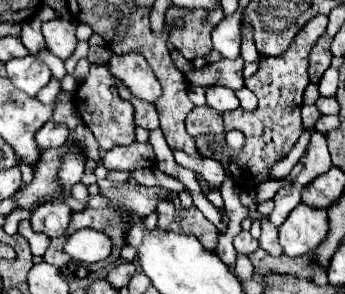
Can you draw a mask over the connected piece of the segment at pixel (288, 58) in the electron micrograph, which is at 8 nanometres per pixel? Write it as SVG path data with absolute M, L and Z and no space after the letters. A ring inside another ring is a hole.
M314 16L306 22L306 26L296 34L288 50L274 58L262 58L260 68L252 78L246 78L246 88L258 96L258 108L254 112L232 110L224 112L224 132L240 130L246 136L242 150L228 148L224 136L216 136L218 150L212 152L212 158L218 158L226 174L230 174L240 190L256 188L260 182L270 180L272 166L282 160L292 146L298 142L302 134L302 94L308 86L308 56L316 40L324 34L328 24L328 16Z

